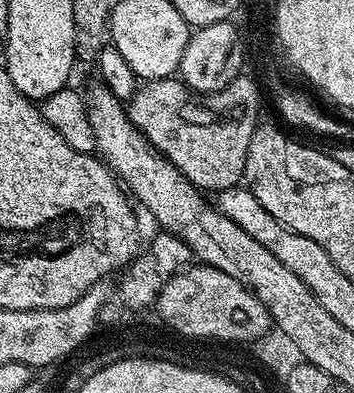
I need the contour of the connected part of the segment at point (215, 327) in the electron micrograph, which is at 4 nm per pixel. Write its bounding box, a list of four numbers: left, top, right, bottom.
[154,264,272,344]

